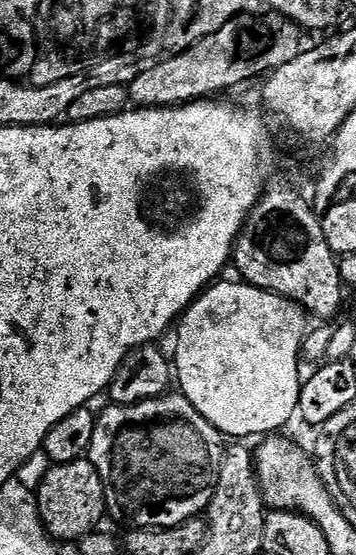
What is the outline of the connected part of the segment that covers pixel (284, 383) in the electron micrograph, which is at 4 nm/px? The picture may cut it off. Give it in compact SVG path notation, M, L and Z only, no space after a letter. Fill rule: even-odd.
M218 280L209 288L202 291L194 303L186 309L186 313L182 315L180 321L176 326L176 333L178 336L178 343L176 344L176 356L172 359L173 369L176 371L176 382L180 385L180 393L188 399L193 406L200 412L200 416L204 416L204 420L211 422L224 436L232 437L234 440L250 440L253 434L262 434L261 436L270 436L278 430L281 426L289 424L293 418L298 414L298 401L300 400L300 392L302 391L303 379L290 378L290 369L297 364L298 358L300 362L300 355L302 354L302 343L306 340L308 333L308 315L297 302L291 298L282 298L278 294L272 293L271 290L261 290L255 286L247 284L245 281L237 280L238 282L222 282Z

